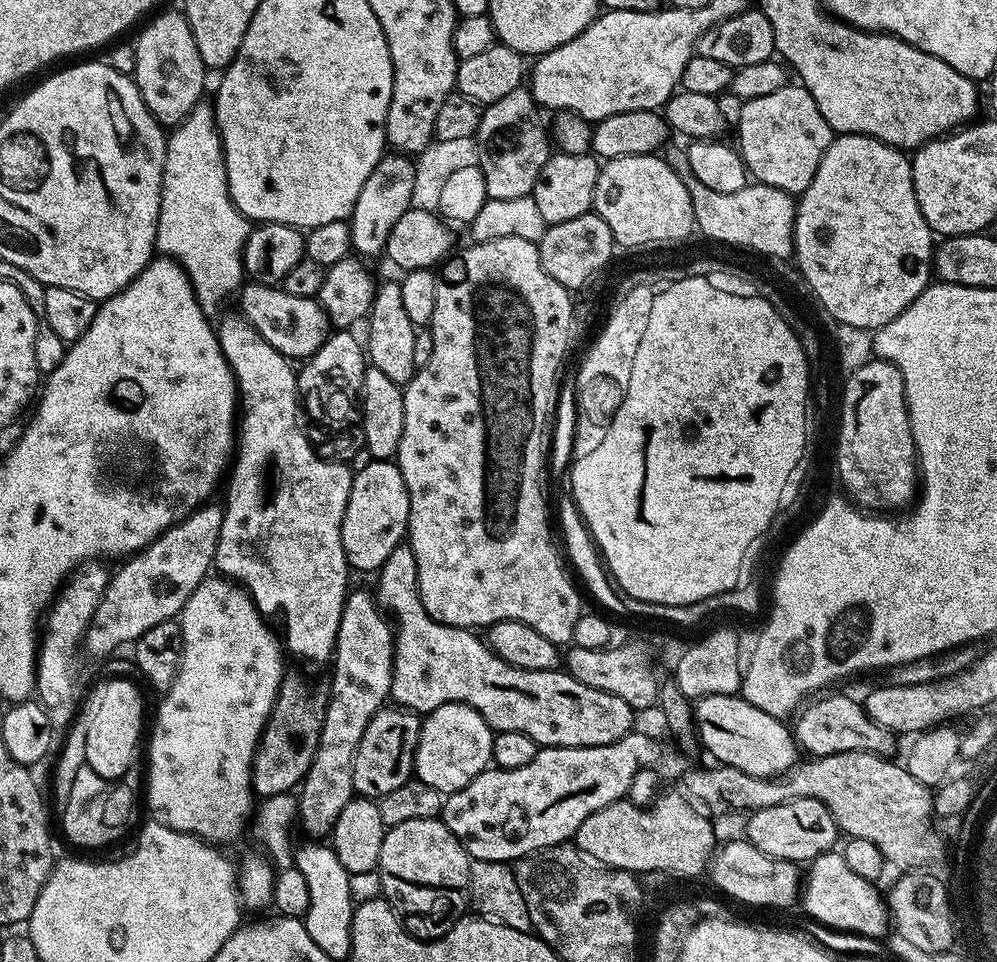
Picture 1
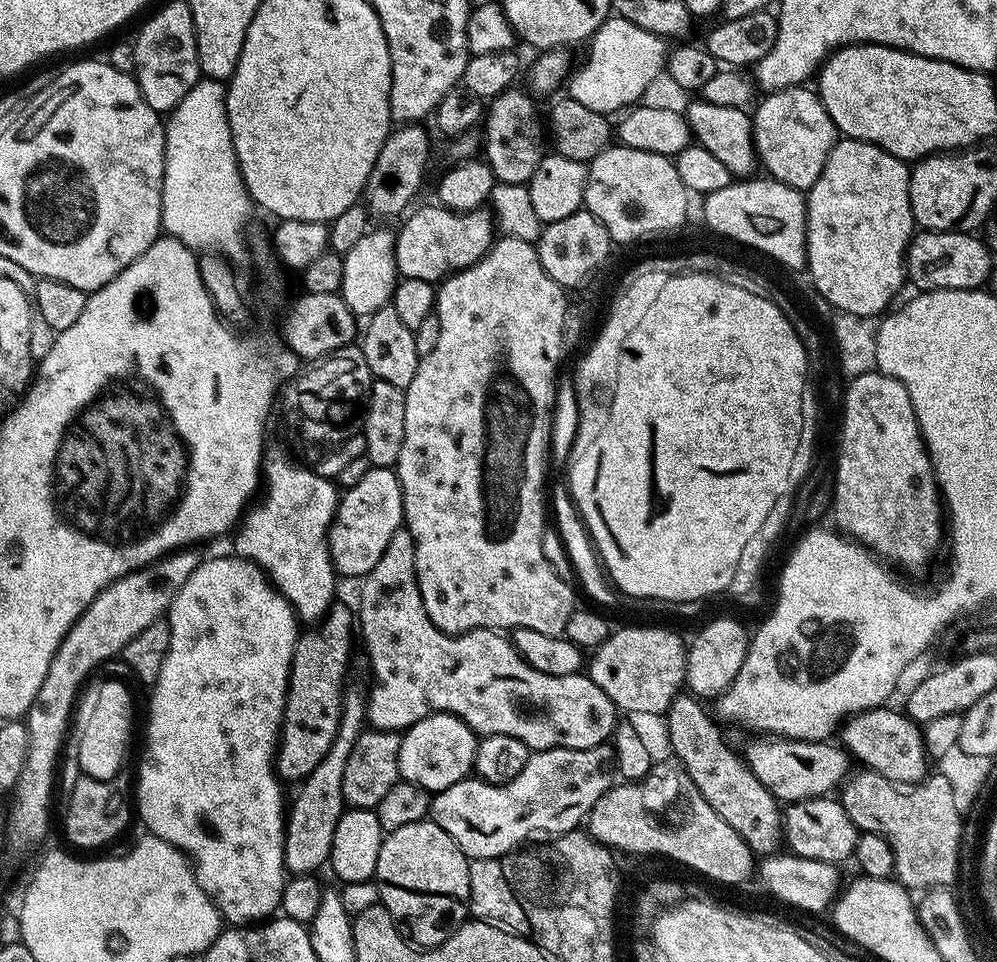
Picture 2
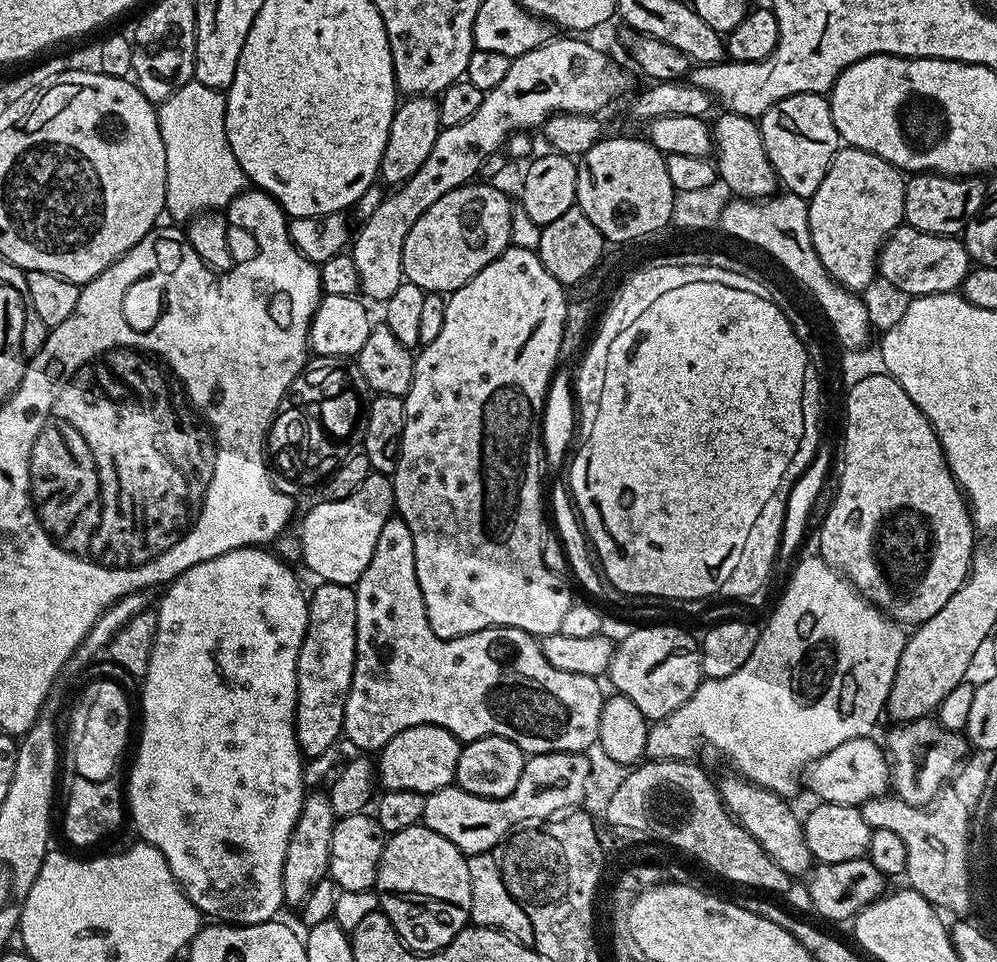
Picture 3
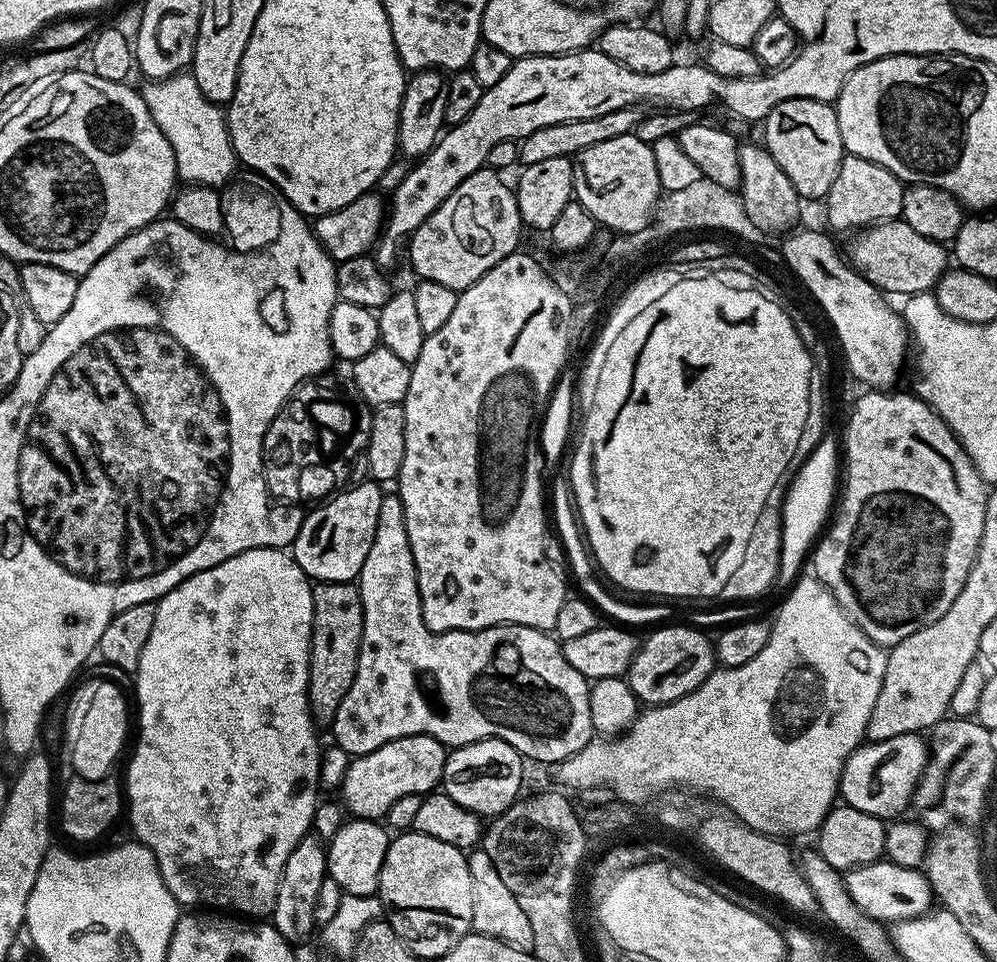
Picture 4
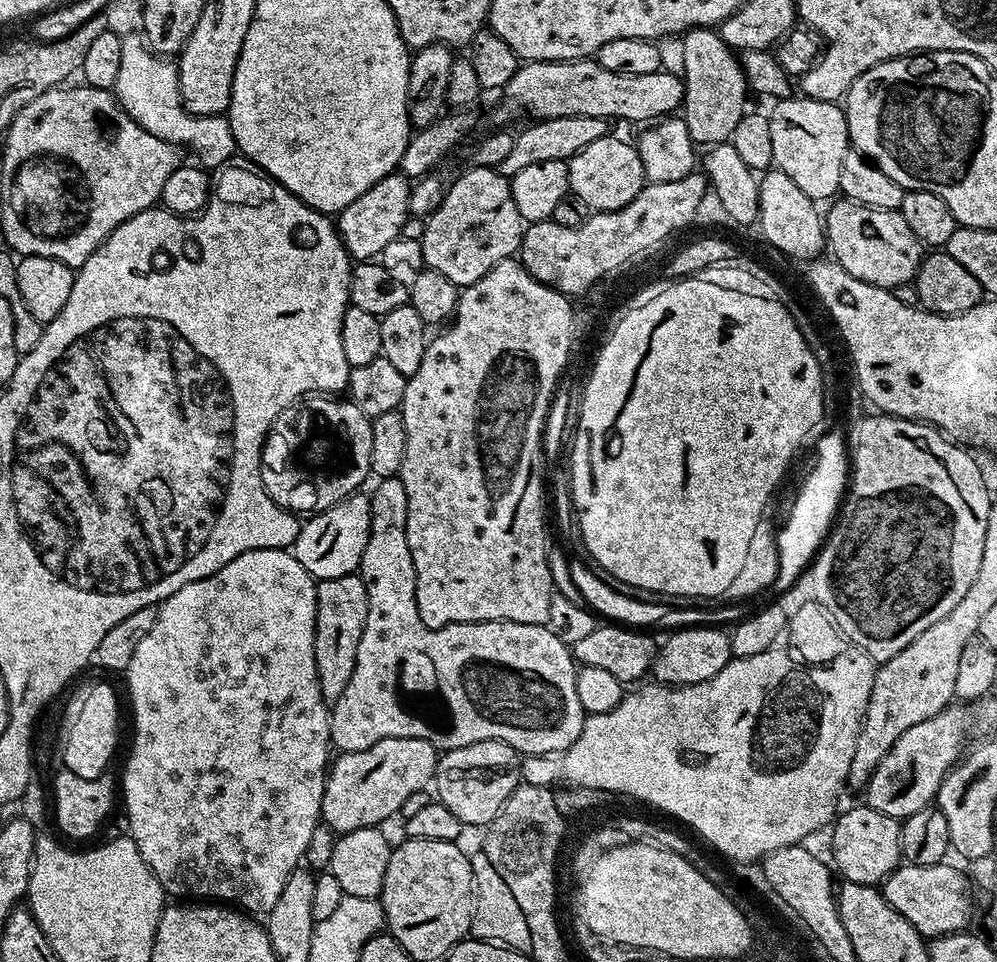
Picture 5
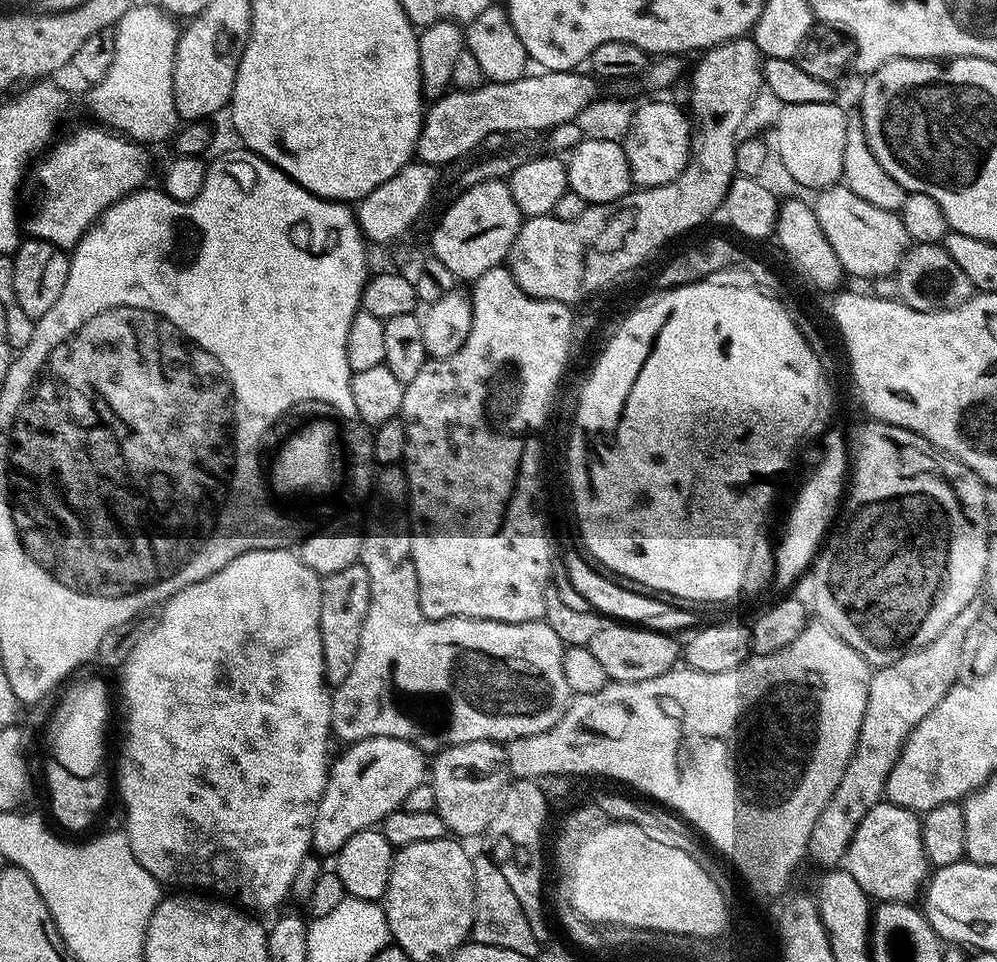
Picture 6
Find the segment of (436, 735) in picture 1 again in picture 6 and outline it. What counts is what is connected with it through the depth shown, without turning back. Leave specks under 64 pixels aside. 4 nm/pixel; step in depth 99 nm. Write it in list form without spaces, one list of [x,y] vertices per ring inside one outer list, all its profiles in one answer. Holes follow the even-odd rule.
[[[371,736],[345,748],[337,760],[335,757],[331,761],[328,781],[314,814],[312,848],[324,858],[335,857],[354,834],[375,829],[389,814],[401,811],[406,794],[426,780],[425,753],[402,738]]]

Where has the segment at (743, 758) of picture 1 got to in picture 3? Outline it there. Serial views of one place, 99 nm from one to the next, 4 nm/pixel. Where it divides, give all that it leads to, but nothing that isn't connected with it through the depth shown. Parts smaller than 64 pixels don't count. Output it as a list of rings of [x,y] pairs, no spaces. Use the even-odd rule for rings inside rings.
[[[872,736],[850,738],[850,742],[842,742],[842,746],[834,746],[830,754],[822,754],[806,769],[806,788],[813,792],[817,801],[838,806],[855,808],[870,798],[885,795],[890,788],[890,761],[885,749],[875,744]]]

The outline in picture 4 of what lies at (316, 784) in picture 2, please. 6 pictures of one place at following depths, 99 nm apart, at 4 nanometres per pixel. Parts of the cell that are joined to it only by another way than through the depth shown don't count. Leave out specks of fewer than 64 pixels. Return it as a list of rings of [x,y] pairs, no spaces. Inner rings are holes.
[[[309,834],[290,850],[290,858],[286,858],[286,866],[282,866],[282,878],[278,882],[278,898],[274,902],[274,910],[270,917],[273,928],[289,942],[304,940],[317,927],[314,918],[314,901],[318,898],[318,890],[328,874],[328,849],[325,841],[315,834]]]

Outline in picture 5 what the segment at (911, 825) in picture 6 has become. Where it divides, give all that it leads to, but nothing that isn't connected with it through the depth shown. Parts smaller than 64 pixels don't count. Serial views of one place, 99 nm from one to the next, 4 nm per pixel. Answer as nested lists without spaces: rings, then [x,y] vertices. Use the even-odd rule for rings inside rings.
[[[867,806],[842,812],[835,817],[831,825],[831,828],[833,827],[832,856],[836,859],[835,871],[839,875],[841,872],[841,877],[850,882],[879,885],[902,863],[900,855],[901,821]]]

